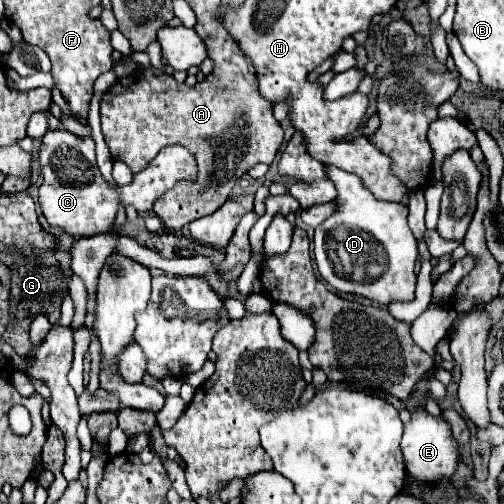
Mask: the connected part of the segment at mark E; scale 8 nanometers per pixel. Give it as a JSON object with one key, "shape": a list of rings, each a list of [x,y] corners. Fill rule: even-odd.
{"shape":[[[419,410],[413,414],[411,422],[405,426],[403,438],[401,438],[401,452],[405,456],[405,468],[411,476],[417,480],[423,480],[423,484],[431,484],[439,480],[441,476],[451,478],[457,468],[459,452],[457,442],[451,436],[451,428],[443,418],[433,418],[429,412]]]}

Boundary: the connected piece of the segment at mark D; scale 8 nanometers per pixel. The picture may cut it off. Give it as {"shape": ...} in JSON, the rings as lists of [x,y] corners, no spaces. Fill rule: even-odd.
{"shape":[[[327,166],[329,180],[337,186],[337,212],[315,228],[315,262],[323,280],[339,292],[357,294],[377,304],[391,304],[397,300],[413,300],[415,296],[415,262],[417,240],[407,224],[407,206],[395,202],[377,200],[359,178],[351,172],[343,172],[337,166]]]}

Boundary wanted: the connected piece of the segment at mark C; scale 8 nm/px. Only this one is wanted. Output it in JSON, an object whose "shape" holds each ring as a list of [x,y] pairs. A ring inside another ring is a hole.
{"shape":[[[49,130],[43,136],[39,150],[39,164],[43,174],[43,184],[39,186],[39,204],[47,222],[55,228],[65,230],[71,236],[91,236],[97,232],[107,232],[113,228],[119,208],[135,206],[139,214],[149,212],[153,202],[171,190],[179,180],[195,180],[197,164],[195,156],[187,152],[181,144],[163,148],[151,164],[133,176],[129,186],[111,188],[101,176],[95,160],[95,142],[91,138],[77,138],[65,130]]]}

